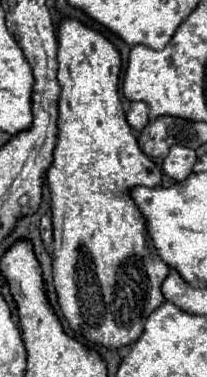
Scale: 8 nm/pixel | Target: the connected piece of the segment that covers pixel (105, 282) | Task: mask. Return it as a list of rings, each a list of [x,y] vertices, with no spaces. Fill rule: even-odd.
[[[71,16],[59,20],[57,44],[57,82],[61,86],[61,96],[57,144],[53,150],[53,164],[47,170],[53,212],[52,276],[59,306],[69,326],[83,334],[85,340],[117,350],[141,336],[145,320],[165,300],[161,294],[161,284],[171,268],[157,254],[147,232],[145,216],[131,198],[131,190],[135,186],[157,188],[161,184],[161,170],[147,154],[143,154],[133,130],[125,120],[119,100],[121,54],[115,44],[95,28]]]

